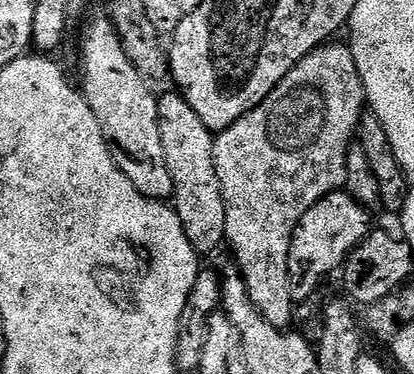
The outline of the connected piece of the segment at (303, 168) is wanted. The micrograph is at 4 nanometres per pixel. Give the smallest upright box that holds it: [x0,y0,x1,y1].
[214,43,366,330]

